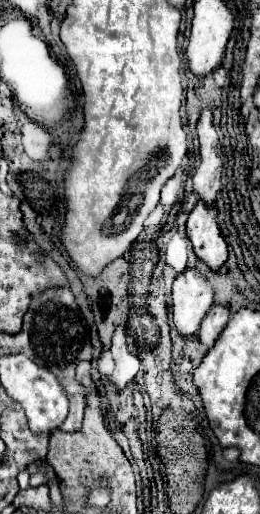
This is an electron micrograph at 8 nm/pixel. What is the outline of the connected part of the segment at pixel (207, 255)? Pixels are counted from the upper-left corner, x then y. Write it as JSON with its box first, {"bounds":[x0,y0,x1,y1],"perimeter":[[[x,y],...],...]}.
{"bounds":[186,201,228,273],"perimeter":[[[198,201],[194,211],[188,215],[186,235],[194,247],[196,257],[206,263],[210,271],[218,273],[228,259],[228,247],[216,223],[216,211]]]}

